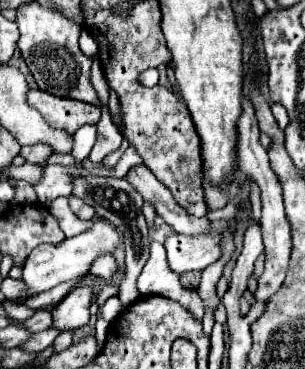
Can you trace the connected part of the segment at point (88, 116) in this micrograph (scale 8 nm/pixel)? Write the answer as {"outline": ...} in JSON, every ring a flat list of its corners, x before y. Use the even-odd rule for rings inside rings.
{"outline":[[38,88,28,90,28,104,36,108,52,128,66,130,68,134,74,134,84,124,96,124,100,120,100,110,96,106,58,98]]}

